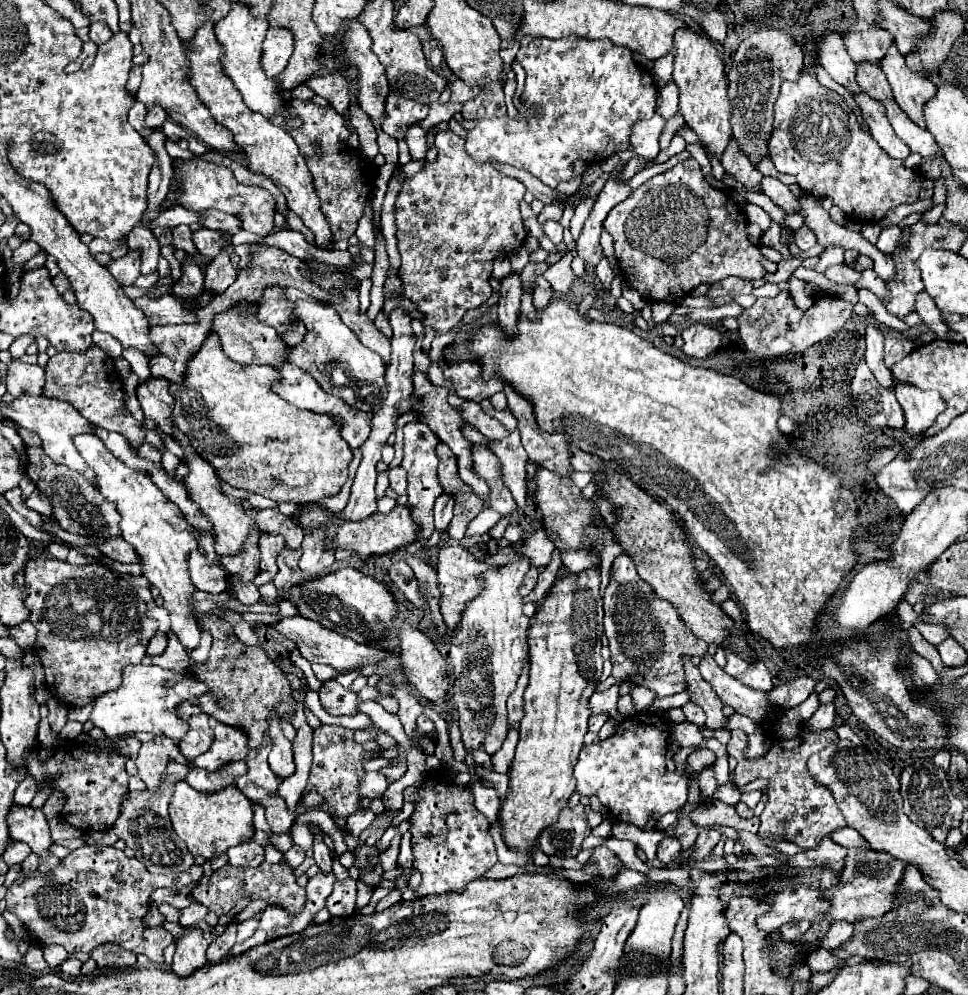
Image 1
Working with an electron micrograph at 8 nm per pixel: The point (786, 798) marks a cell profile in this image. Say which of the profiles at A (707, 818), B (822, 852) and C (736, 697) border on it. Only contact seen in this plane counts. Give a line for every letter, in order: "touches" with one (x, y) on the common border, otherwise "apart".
A: touches (759, 825)
B: touches (818, 842)
C: touches (766, 714)

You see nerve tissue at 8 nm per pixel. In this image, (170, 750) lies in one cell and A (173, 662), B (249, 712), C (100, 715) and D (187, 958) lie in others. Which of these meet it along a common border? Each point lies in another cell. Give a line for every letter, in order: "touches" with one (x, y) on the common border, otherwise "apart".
A: apart
B: apart
C: touches (167, 737)
D: apart

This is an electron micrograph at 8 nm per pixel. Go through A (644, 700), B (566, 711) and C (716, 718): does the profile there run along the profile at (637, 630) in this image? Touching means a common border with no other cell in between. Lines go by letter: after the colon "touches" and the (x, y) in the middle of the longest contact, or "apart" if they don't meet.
A: touches (646, 689)
B: touches (603, 615)
C: touches (684, 671)

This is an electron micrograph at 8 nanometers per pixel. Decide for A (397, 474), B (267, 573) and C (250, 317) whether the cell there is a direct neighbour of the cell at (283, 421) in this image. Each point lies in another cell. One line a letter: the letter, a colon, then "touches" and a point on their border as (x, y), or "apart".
A: apart
B: apart
C: touches (236, 360)

